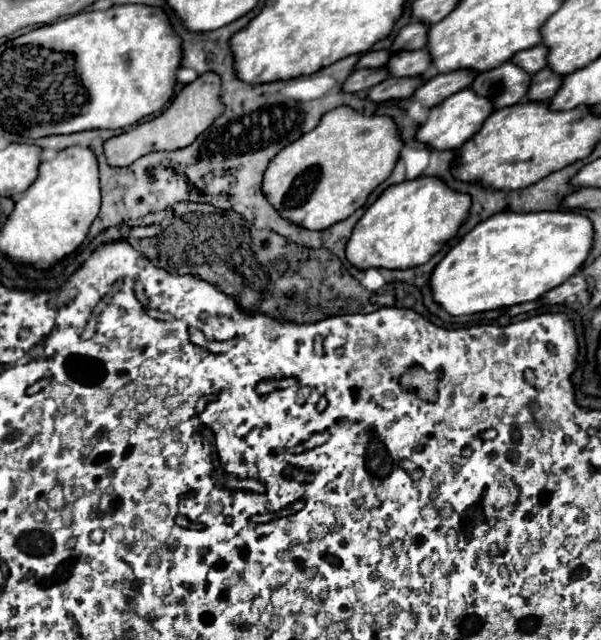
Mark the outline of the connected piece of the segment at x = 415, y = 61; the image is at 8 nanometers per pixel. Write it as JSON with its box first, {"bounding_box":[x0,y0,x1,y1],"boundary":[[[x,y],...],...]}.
{"bounding_box":[387,49,431,77],"boundary":[[[427,49],[417,51],[401,51],[399,55],[393,55],[387,63],[393,77],[411,77],[411,75],[423,75],[431,67],[431,55]]]}

